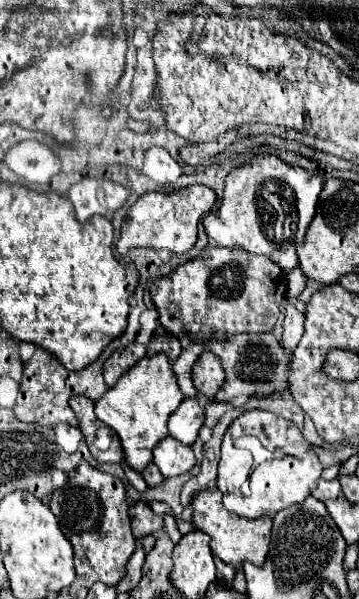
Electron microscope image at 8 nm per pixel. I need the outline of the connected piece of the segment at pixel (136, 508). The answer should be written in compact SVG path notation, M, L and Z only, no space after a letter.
M137 502L129 508L129 516L131 516L131 528L133 528L133 534L137 540L149 536L149 534L155 534L159 530L163 530L165 522L163 522L163 516L157 516L147 502Z

